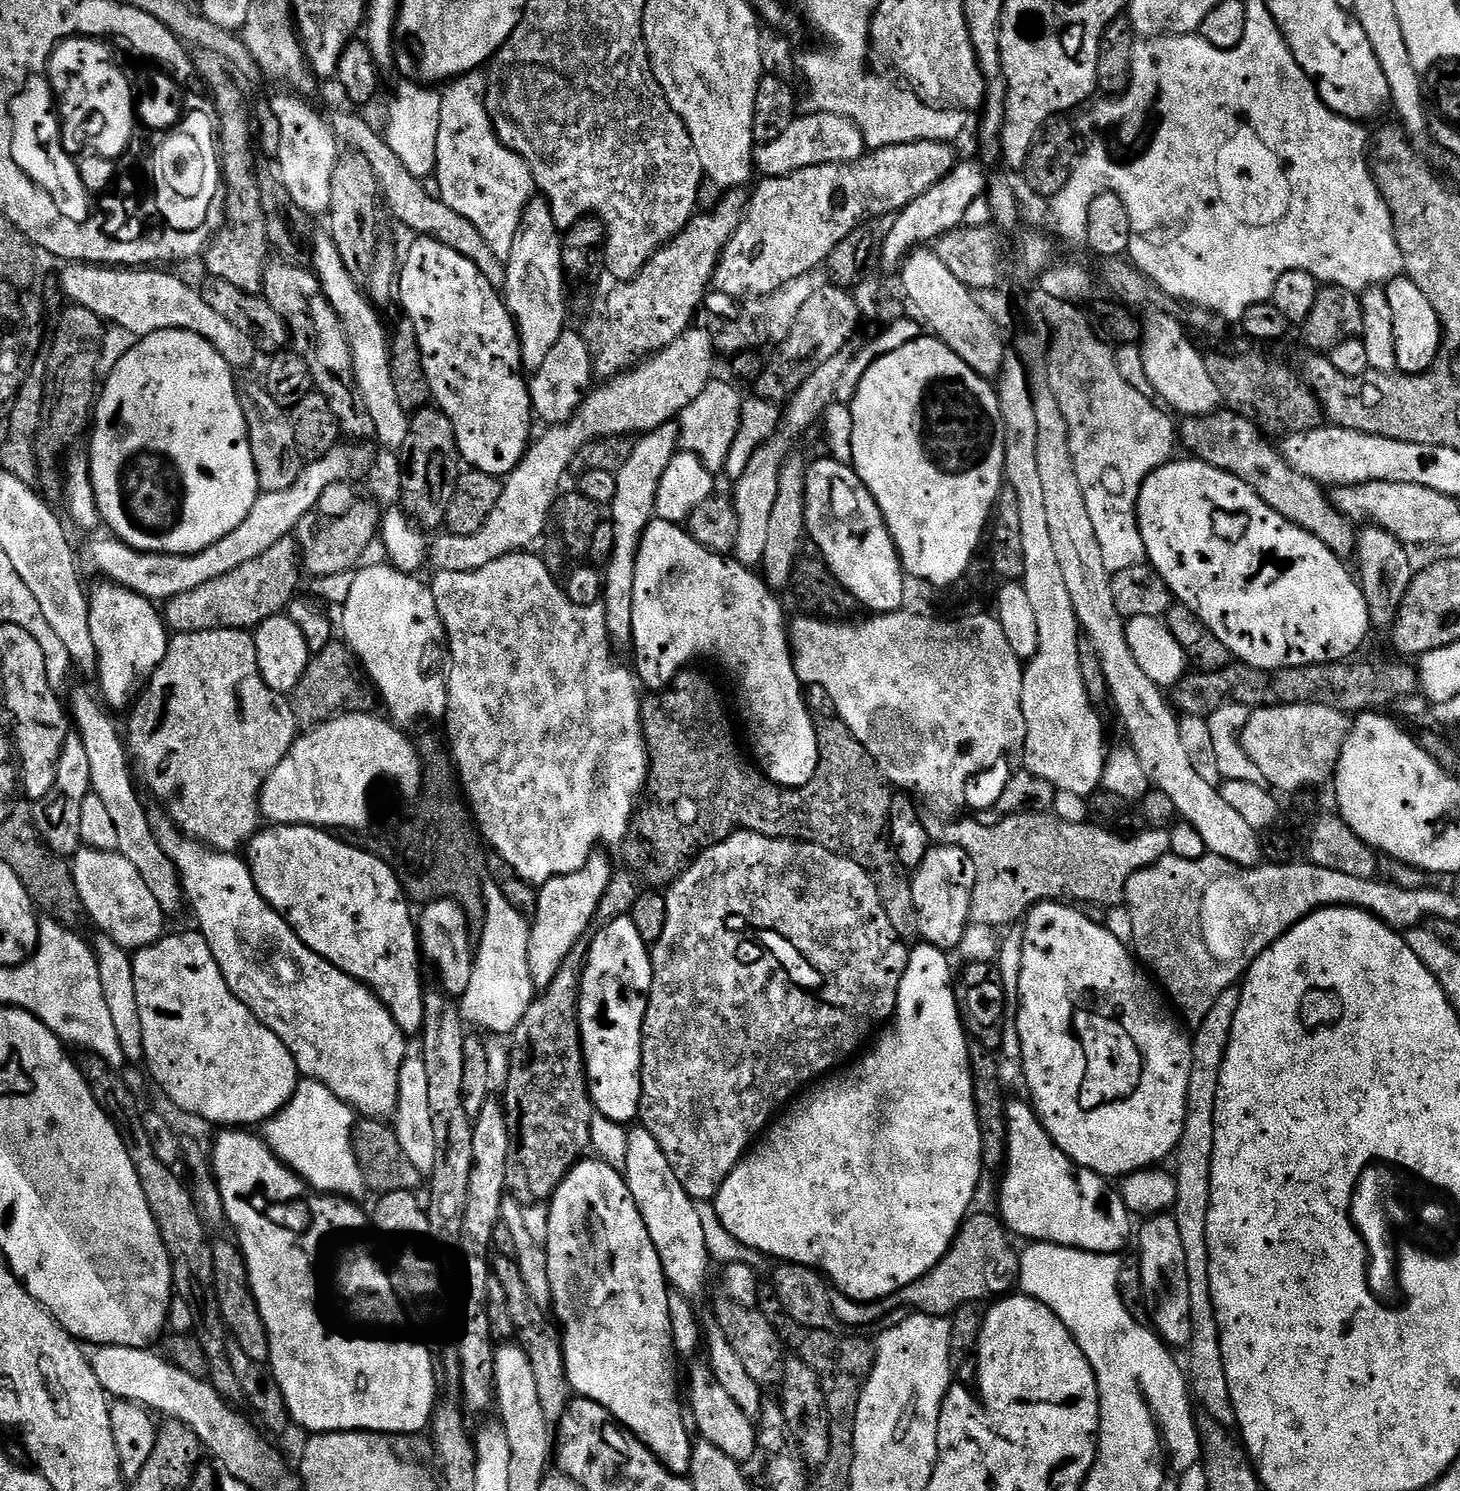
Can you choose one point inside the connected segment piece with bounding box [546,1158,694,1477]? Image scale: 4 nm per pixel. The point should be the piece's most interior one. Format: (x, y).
(608, 1288)

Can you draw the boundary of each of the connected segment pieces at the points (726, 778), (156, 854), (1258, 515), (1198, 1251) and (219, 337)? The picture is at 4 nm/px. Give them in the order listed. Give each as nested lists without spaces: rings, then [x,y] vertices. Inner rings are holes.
[[[685,670],[672,681],[670,687],[659,694],[648,694],[643,697],[640,705],[640,724],[644,728],[644,741],[648,747],[648,782],[646,795],[639,801],[633,815],[632,822],[628,826],[628,834],[622,845],[624,856],[628,859],[627,867],[640,877],[641,881],[648,886],[671,886],[688,869],[689,864],[704,851],[705,848],[713,848],[718,842],[730,838],[735,832],[758,832],[767,836],[776,837],[776,828],[764,828],[764,824],[776,824],[776,789],[778,786],[769,780],[755,763],[744,761],[742,753],[736,749],[736,740],[732,737],[732,724],[724,713],[724,700],[720,692],[696,670]]]
[[[76,688],[72,692],[72,708],[70,704],[70,720],[75,731],[80,733],[82,742],[86,746],[86,754],[90,761],[90,778],[92,779],[92,792],[106,805],[110,819],[118,830],[118,851],[132,863],[134,870],[142,874],[142,882],[150,886],[150,894],[158,898],[158,906],[166,914],[185,911],[186,901],[184,889],[180,886],[180,875],[176,864],[170,862],[166,850],[158,842],[155,832],[152,831],[152,821],[149,813],[144,813],[140,805],[140,798],[136,788],[132,785],[134,776],[128,770],[130,758],[126,753],[126,744],[122,739],[122,732],[112,725],[112,720],[107,716],[105,705],[98,699],[95,691],[87,692],[84,688]]]
[[[1195,458],[1188,460],[1173,459],[1171,462],[1163,464],[1158,470],[1154,470],[1146,478],[1146,482],[1140,488],[1138,502],[1136,503],[1136,517],[1138,526],[1142,534],[1142,542],[1146,546],[1147,563],[1166,582],[1169,592],[1179,603],[1185,604],[1190,610],[1194,610],[1218,634],[1222,646],[1226,646],[1233,657],[1239,663],[1249,664],[1251,668],[1262,668],[1265,672],[1275,668],[1297,668],[1298,666],[1310,666],[1311,664],[1334,664],[1347,661],[1364,644],[1364,639],[1370,633],[1368,622],[1368,607],[1366,598],[1362,594],[1357,577],[1350,571],[1343,559],[1335,556],[1325,544],[1318,542],[1314,534],[1302,530],[1298,526],[1291,524],[1282,514],[1270,510],[1246,482],[1210,466],[1206,462]]]
[[[1231,988],[1222,993],[1214,1002],[1212,1009],[1202,1018],[1202,1022],[1195,1025],[1192,1042],[1192,1073],[1190,1086],[1186,1086],[1186,1122],[1182,1126],[1182,1138],[1178,1142],[1174,1153],[1176,1168],[1174,1179],[1176,1182],[1176,1203],[1174,1215],[1178,1222],[1178,1234],[1182,1237],[1182,1250],[1186,1253],[1186,1274],[1190,1274],[1190,1318],[1192,1319],[1192,1333],[1190,1342],[1186,1345],[1189,1360],[1186,1360],[1186,1375],[1190,1385],[1191,1395],[1195,1403],[1202,1407],[1203,1415],[1214,1418],[1225,1426],[1236,1423],[1234,1402],[1230,1398],[1230,1382],[1226,1382],[1226,1366],[1222,1362],[1222,1342],[1218,1330],[1218,1318],[1214,1314],[1214,1302],[1210,1294],[1210,1250],[1206,1242],[1206,1218],[1210,1214],[1210,1174],[1212,1173],[1212,1159],[1214,1158],[1214,1106],[1218,1098],[1218,1078],[1222,1070],[1222,1062],[1226,1058],[1226,1050],[1230,1046],[1230,1030],[1234,1030],[1234,1014],[1238,1014],[1238,1002],[1241,989]]]
[[[72,262],[60,276],[58,287],[65,297],[68,296],[73,305],[86,310],[94,310],[98,318],[107,322],[109,325],[117,324],[124,332],[129,332],[132,338],[139,338],[145,335],[146,328],[140,324],[132,324],[132,308],[136,312],[141,312],[144,316],[152,316],[151,331],[161,332],[162,330],[186,330],[206,338],[222,358],[234,370],[248,368],[258,359],[256,347],[238,326],[234,326],[210,302],[204,300],[199,291],[196,292],[184,280],[179,280],[176,276],[171,276],[171,271],[160,270],[156,280],[148,284],[149,292],[144,292],[140,300],[132,304],[132,296],[140,292],[140,284],[132,280],[136,276],[137,269],[132,266],[101,266],[98,264],[86,264],[83,262]],[[112,323],[112,324],[111,324]]]

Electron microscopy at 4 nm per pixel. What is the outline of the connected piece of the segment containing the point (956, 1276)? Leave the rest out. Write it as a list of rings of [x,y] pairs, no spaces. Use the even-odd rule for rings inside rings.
[[[977,1211],[969,1215],[954,1238],[948,1252],[922,1278],[910,1282],[892,1296],[881,1300],[853,1302],[845,1292],[830,1291],[832,1315],[844,1324],[868,1324],[871,1320],[880,1320],[899,1308],[911,1309],[913,1313],[926,1316],[951,1317],[963,1304],[976,1304],[980,1300],[991,1301],[1003,1297],[1017,1287],[1020,1279],[1020,1257],[1017,1249],[1012,1249],[1009,1233],[995,1215]]]

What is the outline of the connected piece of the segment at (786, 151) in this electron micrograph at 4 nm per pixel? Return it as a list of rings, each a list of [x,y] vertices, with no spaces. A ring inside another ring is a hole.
[[[818,111],[811,115],[797,115],[786,134],[755,149],[754,168],[761,177],[788,176],[791,172],[819,164],[853,164],[865,155],[864,136],[852,120]]]

